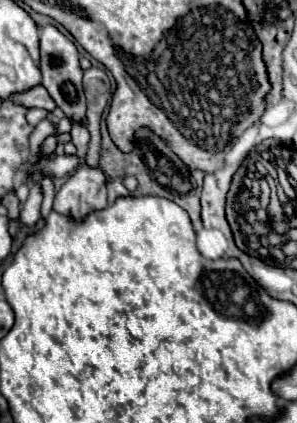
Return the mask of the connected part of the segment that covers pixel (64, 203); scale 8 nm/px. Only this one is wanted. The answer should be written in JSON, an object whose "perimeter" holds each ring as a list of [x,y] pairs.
{"perimeter":[[[85,162],[73,172],[73,176],[63,184],[55,196],[53,210],[83,222],[91,212],[103,210],[107,206],[105,176],[99,168],[89,168]]]}

